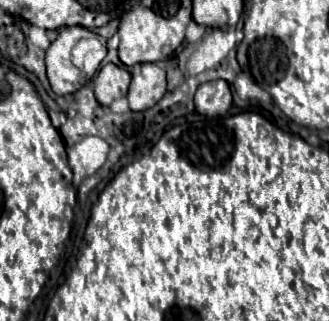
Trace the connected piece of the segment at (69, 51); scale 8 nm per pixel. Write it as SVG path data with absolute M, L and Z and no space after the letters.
M82 26L62 28L58 38L46 50L46 70L48 70L48 80L54 94L66 96L80 90L86 84L86 80L98 72L107 50L106 39Z

